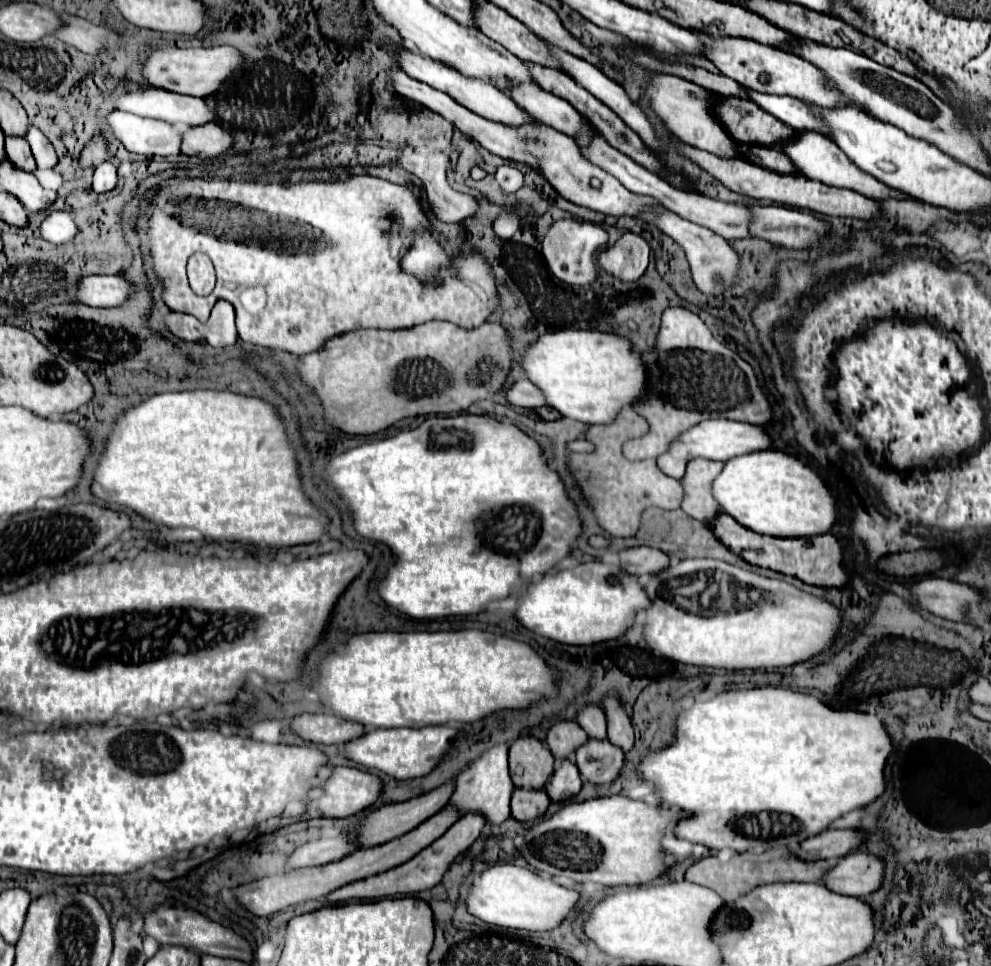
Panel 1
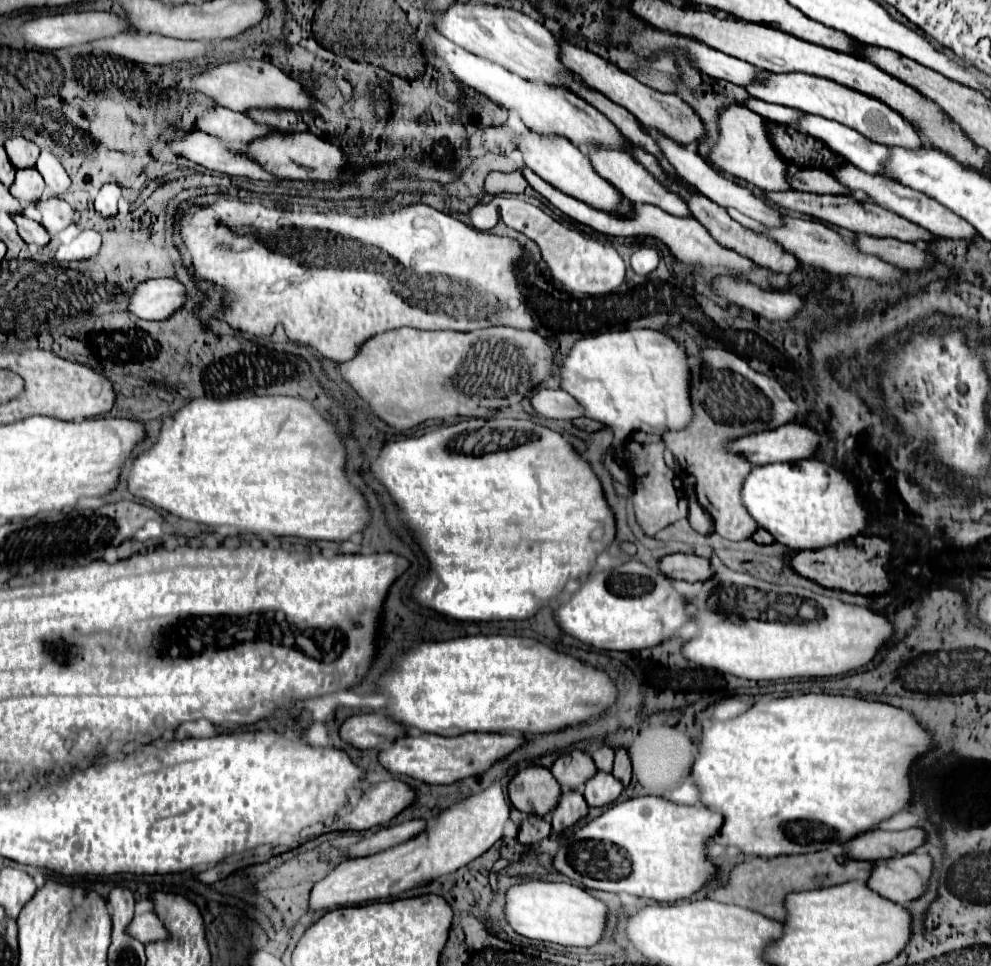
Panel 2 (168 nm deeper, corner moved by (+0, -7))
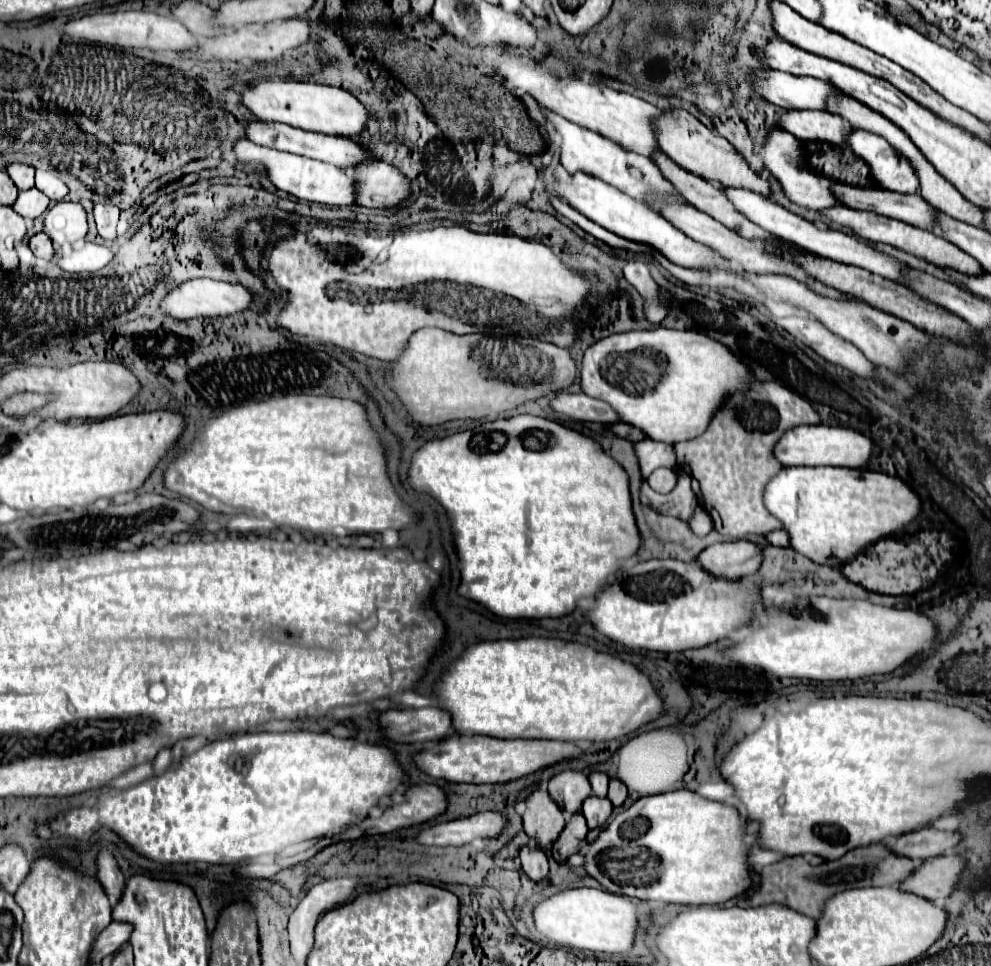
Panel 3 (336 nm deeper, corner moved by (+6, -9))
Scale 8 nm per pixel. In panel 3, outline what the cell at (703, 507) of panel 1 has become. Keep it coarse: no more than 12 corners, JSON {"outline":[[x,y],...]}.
{"outline":[[778,383],[732,395],[676,443],[702,507],[732,539],[766,537],[780,435],[822,423]]}

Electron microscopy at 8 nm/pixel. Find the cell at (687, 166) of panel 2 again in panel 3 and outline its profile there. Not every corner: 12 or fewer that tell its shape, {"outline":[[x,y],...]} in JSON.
{"outline":[[720,187],[756,225],[826,259],[900,283],[896,257],[746,189]]}

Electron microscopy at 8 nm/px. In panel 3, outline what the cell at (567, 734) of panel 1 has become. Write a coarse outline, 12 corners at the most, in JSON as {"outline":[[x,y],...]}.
{"outline":[[564,771],[548,793],[566,817],[582,809],[592,787],[584,773]]}

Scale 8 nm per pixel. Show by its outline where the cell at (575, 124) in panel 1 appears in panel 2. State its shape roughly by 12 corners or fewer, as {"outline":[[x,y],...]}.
{"outline":[[586,145],[590,163],[626,199],[690,215],[628,153]]}

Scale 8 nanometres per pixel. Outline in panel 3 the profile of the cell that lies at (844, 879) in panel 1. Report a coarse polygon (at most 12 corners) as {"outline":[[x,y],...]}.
{"outline":[[924,861],[900,889],[942,903],[954,893],[966,861]]}

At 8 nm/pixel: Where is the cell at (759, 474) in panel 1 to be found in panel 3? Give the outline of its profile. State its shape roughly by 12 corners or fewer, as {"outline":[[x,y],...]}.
{"outline":[[786,467],[764,503],[792,549],[830,567],[904,529],[902,479]]}

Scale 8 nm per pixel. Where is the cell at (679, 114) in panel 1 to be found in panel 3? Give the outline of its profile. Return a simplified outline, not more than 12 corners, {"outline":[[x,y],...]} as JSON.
{"outline":[[768,135],[764,165],[790,201],[828,209],[842,205],[832,179],[808,169],[800,139]]}

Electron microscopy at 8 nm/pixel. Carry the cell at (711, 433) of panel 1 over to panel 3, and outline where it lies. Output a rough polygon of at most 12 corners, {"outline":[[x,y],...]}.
{"outline":[[802,425],[774,449],[780,463],[866,467],[872,441]]}

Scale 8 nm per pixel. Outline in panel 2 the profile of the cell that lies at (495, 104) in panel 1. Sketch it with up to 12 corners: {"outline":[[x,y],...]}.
{"outline":[[518,135],[524,165],[586,201],[628,213],[630,201],[604,181],[566,137]]}

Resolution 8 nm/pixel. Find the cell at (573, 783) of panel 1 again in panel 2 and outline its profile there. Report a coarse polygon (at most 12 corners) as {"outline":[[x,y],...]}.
{"outline":[[564,791],[552,811],[552,829],[562,833],[588,813],[582,793]]}

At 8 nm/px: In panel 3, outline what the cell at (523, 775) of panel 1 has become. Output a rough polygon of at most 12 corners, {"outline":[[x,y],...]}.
{"outline":[[546,791],[526,799],[524,833],[542,851],[552,847],[566,823]]}

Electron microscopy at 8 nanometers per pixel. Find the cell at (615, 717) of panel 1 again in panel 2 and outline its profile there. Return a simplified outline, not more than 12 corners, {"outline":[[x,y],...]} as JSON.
{"outline":[[626,747],[616,749],[614,773],[624,785],[630,783],[632,765]]}

